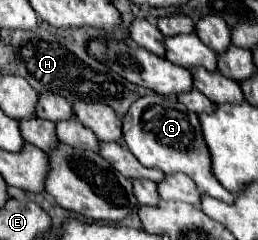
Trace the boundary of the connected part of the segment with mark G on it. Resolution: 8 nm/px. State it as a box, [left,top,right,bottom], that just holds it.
[122,94,234,202]

